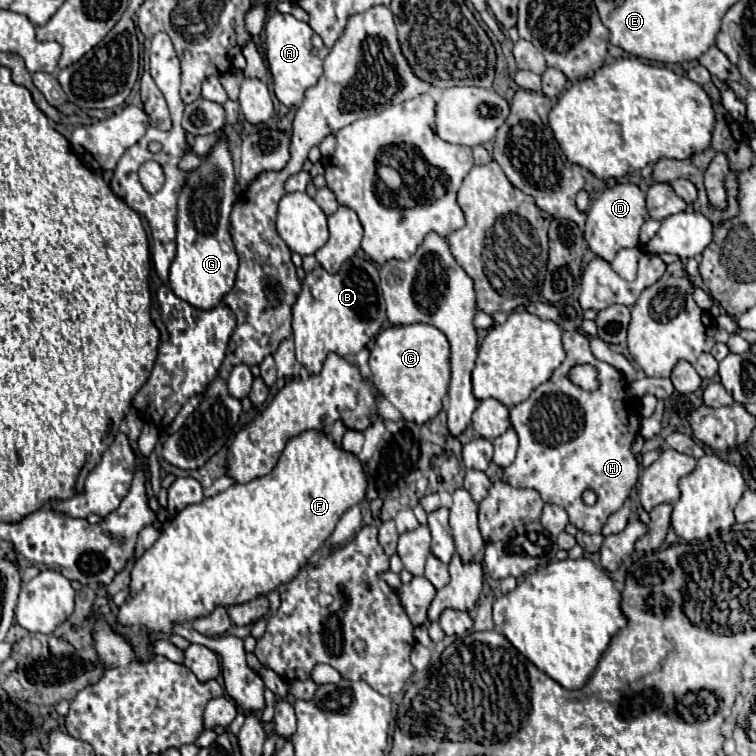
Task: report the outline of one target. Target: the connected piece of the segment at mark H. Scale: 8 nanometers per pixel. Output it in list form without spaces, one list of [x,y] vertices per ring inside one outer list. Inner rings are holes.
[[[563,332],[563,348],[567,358],[553,376],[537,386],[525,402],[511,408],[511,424],[519,434],[519,450],[513,464],[503,470],[503,480],[515,488],[537,490],[543,502],[565,508],[571,524],[595,534],[601,532],[609,514],[623,506],[637,484],[639,464],[631,452],[631,442],[639,432],[641,414],[629,394],[625,376],[591,354],[585,334]],[[575,364],[593,364],[597,368],[601,380],[599,390],[585,392],[565,378]],[[587,488],[597,492],[595,506],[585,506],[581,500]]]

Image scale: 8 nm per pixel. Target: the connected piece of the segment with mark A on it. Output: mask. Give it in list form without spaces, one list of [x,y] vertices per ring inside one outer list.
[[[275,12],[265,24],[265,46],[269,70],[273,74],[273,92],[285,106],[299,106],[305,90],[323,74],[323,60],[311,52],[311,36],[311,26],[307,22],[295,20],[289,14]]]

